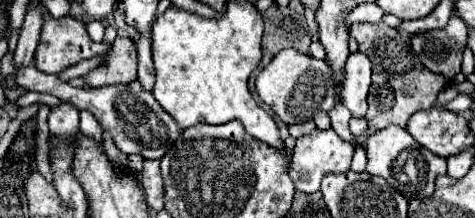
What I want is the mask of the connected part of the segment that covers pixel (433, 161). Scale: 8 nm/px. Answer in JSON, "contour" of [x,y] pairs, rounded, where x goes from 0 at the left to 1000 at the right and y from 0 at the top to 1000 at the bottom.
{"contour":[[[815,583],[794,601],[773,638],[773,794],[806,812],[827,867],[836,867],[853,913],[895,913],[912,894],[916,812],[937,803],[937,729],[912,711],[903,683],[882,665],[857,592]]]}

